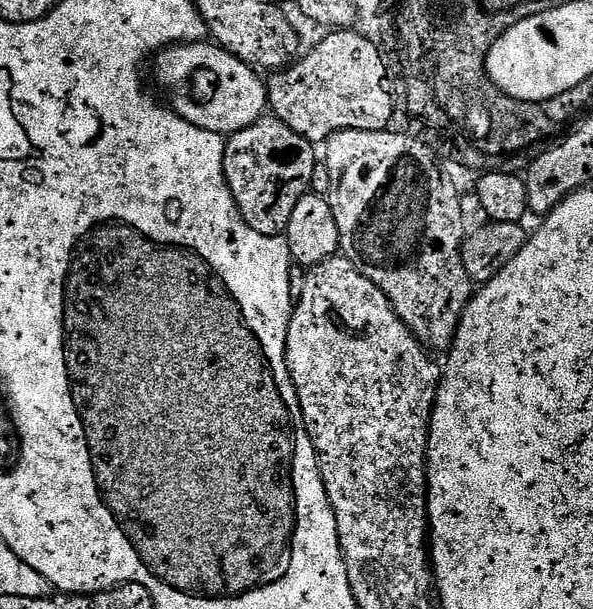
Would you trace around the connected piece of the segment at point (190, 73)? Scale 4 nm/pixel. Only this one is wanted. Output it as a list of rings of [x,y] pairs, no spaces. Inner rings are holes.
[[[213,42],[175,44],[165,49],[165,56],[166,92],[170,95],[171,100],[169,103],[172,105],[173,111],[183,116],[189,124],[203,128],[206,132],[235,134],[263,119],[268,108],[267,85],[258,77],[261,75],[251,65],[245,64],[225,48],[219,48]]]

